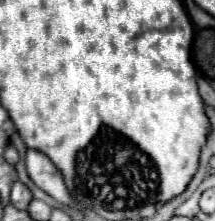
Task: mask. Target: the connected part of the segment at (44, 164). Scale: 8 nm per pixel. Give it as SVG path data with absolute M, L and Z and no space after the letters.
M29 148L27 154L25 154L25 166L27 166L29 178L43 192L53 196L59 204L73 204L73 200L71 200L71 196L69 196L69 192L65 188L61 172L53 166L53 162L45 154Z

